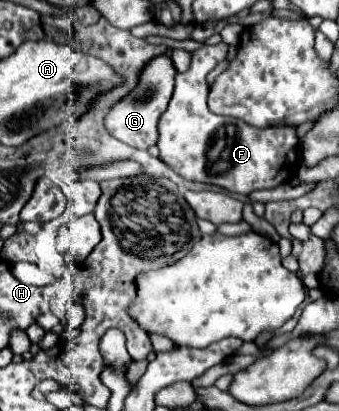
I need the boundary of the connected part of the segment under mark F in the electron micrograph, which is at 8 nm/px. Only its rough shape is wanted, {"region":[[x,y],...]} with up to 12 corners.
{"region":[[229,45],[175,75],[159,159],[189,181],[249,195],[299,163],[293,127],[207,109]]}

